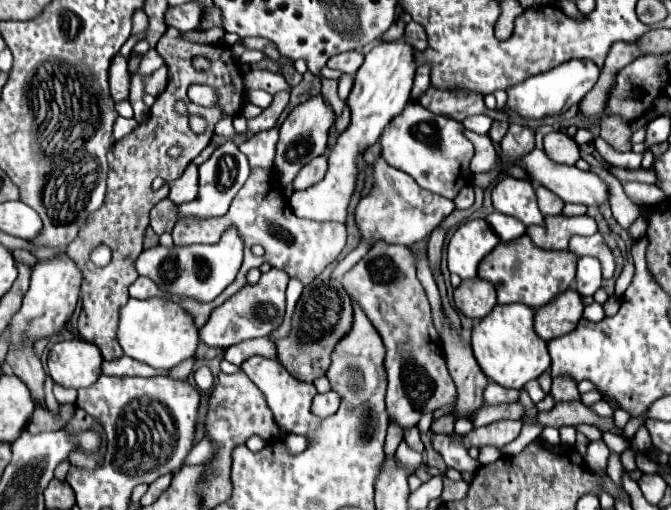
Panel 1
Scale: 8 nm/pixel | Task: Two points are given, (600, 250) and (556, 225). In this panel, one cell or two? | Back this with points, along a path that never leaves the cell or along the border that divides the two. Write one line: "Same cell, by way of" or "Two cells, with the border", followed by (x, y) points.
Two cells, with the border (568, 249), (570, 239), (573, 236), (592, 236), (593, 234), (596, 234), (598, 232)

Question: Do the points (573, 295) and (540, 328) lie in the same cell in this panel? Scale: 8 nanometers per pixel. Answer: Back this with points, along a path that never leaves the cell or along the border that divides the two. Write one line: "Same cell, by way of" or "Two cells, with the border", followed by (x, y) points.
Same cell, by way of (565, 302), (557, 317), (539, 321)

